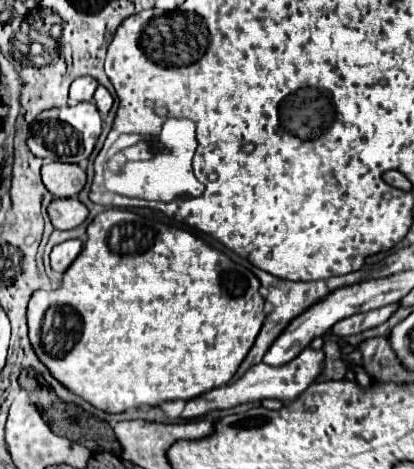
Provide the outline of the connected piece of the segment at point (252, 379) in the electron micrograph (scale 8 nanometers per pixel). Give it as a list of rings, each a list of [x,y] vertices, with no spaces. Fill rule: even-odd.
[[[311,347],[303,349],[303,353],[299,357],[295,357],[291,363],[287,363],[287,367],[267,367],[265,363],[259,363],[255,367],[251,367],[239,381],[217,387],[213,391],[207,391],[191,401],[187,401],[185,409],[183,409],[183,419],[195,419],[195,417],[203,417],[213,409],[231,409],[235,405],[241,403],[255,403],[255,401],[263,401],[263,399],[279,399],[281,403],[291,403],[295,401],[321,373],[321,363],[323,363],[323,351],[315,351]]]

